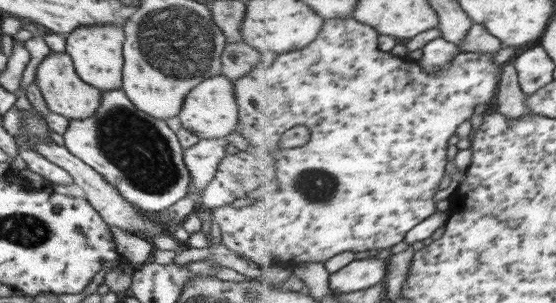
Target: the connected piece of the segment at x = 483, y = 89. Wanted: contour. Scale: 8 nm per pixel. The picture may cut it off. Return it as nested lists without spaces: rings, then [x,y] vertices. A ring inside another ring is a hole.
[[[355,17],[337,18],[337,20],[333,18],[325,22],[325,30],[321,32],[321,38],[317,38],[313,46],[307,46],[305,50],[279,54],[273,63],[257,64],[253,70],[249,70],[241,78],[232,81],[233,96],[238,112],[234,137],[251,152],[261,169],[269,170],[271,162],[275,162],[274,173],[277,178],[273,190],[264,190],[246,202],[241,202],[236,208],[229,204],[212,209],[213,222],[220,228],[220,242],[229,250],[240,254],[250,272],[281,277],[287,268],[303,262],[327,262],[341,252],[356,253],[363,252],[363,250],[391,248],[403,242],[411,230],[437,212],[438,202],[435,202],[435,194],[437,194],[441,180],[445,178],[445,170],[450,162],[449,152],[447,152],[449,140],[457,132],[457,128],[475,114],[475,108],[479,104],[488,104],[491,100],[491,92],[495,96],[495,90],[499,86],[499,65],[492,62],[491,54],[463,52],[447,68],[439,72],[427,72],[424,67],[421,68],[419,62],[413,60],[407,62],[389,52],[377,50],[377,40],[379,40],[379,32],[373,26],[367,26]],[[305,126],[309,126],[311,130],[311,140],[305,146],[295,148],[295,144],[303,140],[301,136],[305,134]]]

